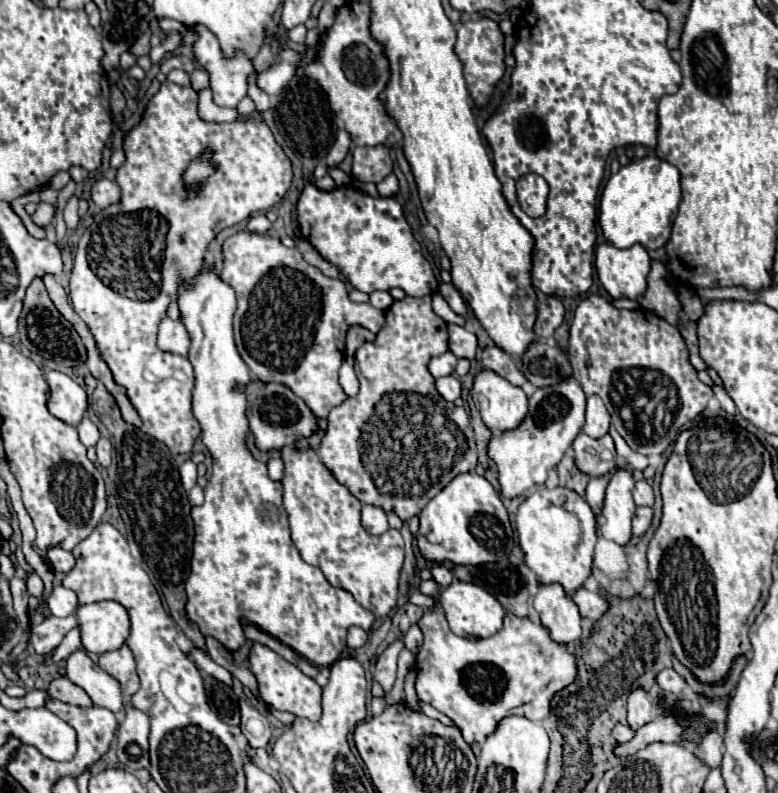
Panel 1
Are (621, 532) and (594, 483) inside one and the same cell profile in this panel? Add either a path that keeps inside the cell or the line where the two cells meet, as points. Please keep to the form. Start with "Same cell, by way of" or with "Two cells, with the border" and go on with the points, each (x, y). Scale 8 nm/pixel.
Two cells, with the border (599, 518), (602, 514), (602, 509), (604, 506), (605, 492), (607, 486), (609, 485), (609, 482), (611, 481), (611, 478), (613, 477), (614, 471)

